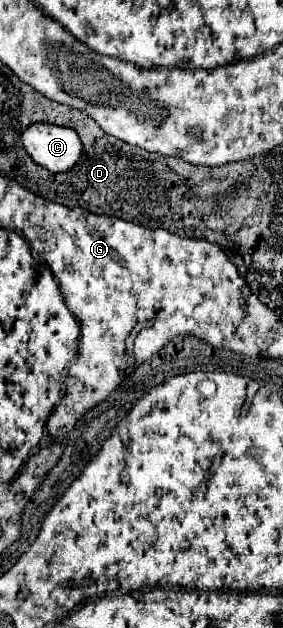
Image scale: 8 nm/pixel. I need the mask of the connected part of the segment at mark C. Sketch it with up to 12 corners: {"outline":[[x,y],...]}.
{"outline":[[29,125],[21,141],[51,173],[69,171],[83,153],[73,129]]}

